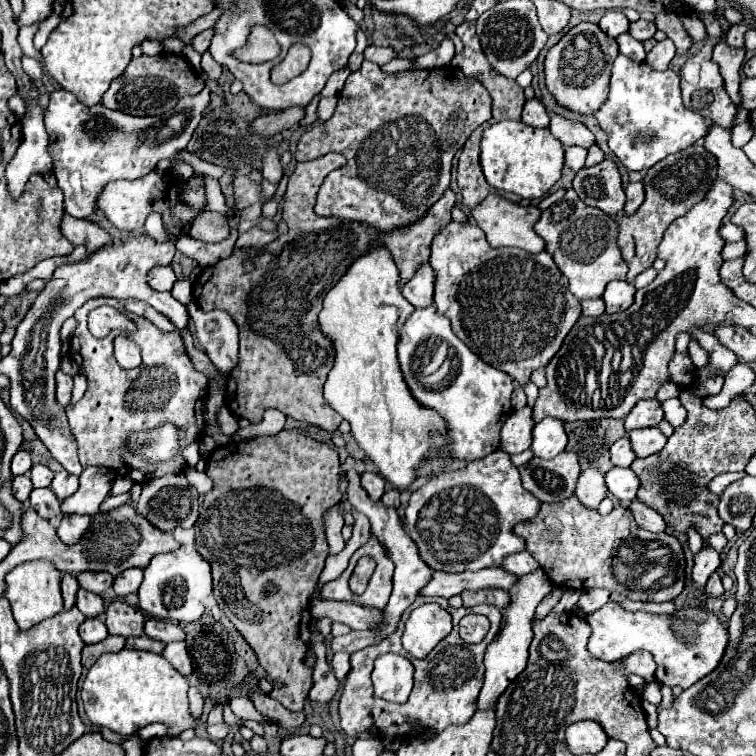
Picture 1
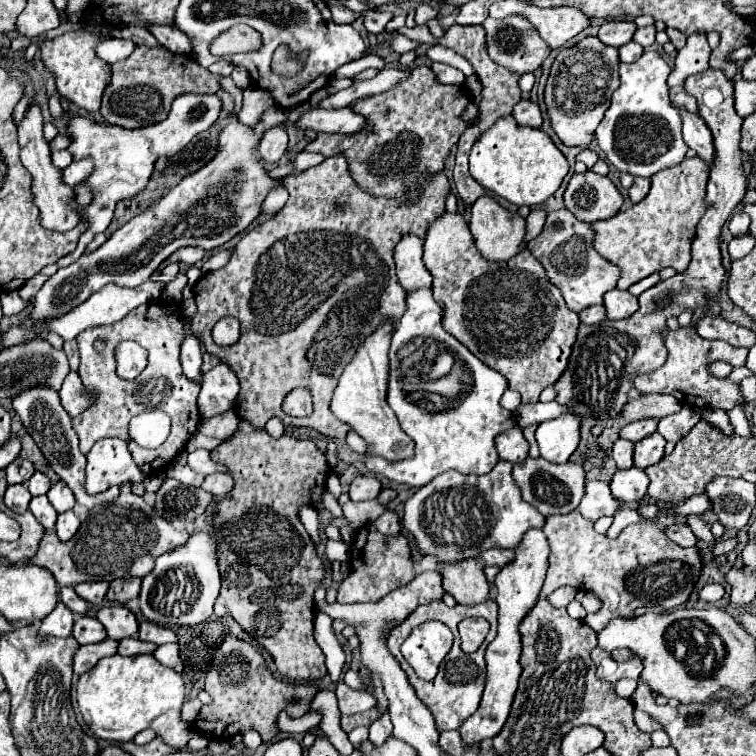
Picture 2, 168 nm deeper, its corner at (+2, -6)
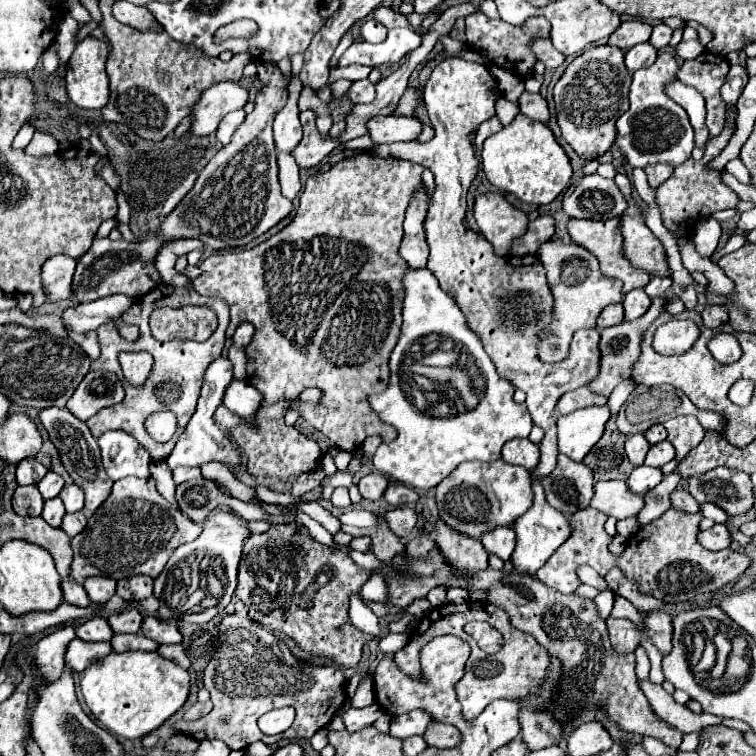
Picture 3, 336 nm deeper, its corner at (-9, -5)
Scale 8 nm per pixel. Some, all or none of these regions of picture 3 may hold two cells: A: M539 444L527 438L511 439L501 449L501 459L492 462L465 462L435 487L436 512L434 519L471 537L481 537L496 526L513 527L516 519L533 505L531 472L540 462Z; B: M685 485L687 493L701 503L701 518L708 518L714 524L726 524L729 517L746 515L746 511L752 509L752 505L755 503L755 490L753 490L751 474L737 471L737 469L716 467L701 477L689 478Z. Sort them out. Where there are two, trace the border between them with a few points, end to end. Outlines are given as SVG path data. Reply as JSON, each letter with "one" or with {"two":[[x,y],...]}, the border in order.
{"A":{"two":[[501,459],[521,465],[531,471]]},"B":{"two":[[701,503],[712,502],[729,516]]}}

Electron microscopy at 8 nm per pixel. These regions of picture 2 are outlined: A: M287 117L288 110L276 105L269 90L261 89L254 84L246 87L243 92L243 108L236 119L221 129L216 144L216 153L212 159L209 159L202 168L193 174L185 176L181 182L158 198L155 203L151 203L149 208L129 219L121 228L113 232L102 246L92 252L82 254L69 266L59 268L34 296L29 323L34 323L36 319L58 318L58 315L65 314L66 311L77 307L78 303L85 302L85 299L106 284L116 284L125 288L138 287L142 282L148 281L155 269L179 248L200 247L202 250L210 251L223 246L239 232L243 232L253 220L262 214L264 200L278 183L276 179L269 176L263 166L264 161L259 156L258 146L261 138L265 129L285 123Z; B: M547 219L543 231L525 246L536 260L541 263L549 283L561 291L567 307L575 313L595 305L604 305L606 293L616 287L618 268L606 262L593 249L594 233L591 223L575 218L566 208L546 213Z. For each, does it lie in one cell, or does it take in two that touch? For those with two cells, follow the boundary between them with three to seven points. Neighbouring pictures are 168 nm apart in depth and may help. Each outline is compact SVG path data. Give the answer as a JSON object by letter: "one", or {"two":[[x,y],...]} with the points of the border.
{"A":{"two":[[275,105],[271,105],[251,124],[246,124],[236,119]]},"B":"one"}

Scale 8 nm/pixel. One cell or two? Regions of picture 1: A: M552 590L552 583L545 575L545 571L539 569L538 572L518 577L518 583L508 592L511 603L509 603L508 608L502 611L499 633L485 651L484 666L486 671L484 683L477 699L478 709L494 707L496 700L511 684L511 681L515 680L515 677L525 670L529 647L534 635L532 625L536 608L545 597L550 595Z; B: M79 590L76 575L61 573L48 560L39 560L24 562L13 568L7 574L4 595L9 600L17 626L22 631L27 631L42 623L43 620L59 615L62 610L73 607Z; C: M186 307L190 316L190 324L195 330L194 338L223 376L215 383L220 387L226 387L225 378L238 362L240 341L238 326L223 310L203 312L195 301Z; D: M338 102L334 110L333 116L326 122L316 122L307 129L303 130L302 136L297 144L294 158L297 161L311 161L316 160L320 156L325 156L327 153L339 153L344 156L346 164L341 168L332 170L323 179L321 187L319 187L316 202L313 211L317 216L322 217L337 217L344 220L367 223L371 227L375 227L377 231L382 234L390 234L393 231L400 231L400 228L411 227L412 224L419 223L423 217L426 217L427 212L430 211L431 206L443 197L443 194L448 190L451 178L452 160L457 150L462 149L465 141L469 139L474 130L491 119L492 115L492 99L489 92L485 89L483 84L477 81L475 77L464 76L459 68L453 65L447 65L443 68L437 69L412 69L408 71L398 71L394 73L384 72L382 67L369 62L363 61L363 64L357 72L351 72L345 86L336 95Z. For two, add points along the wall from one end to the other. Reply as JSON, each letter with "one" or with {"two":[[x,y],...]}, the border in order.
{"A":"one","B":{"two":[[62,573],[60,591],[64,608]]},"C":"one","D":"one"}

